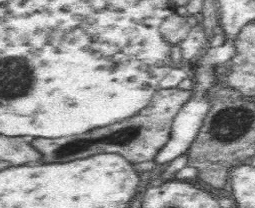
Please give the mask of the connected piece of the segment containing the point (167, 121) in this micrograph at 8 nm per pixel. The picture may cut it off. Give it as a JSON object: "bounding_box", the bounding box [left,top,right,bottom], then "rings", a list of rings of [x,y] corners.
{"bounding_box":[33,87,194,164],"rings":[[[178,87],[160,88],[149,106],[133,118],[107,126],[107,128],[99,128],[95,132],[87,132],[85,140],[91,140],[91,146],[87,150],[63,152],[61,140],[47,140],[47,138],[39,138],[33,144],[43,154],[45,162],[65,162],[65,160],[75,160],[75,158],[83,158],[83,156],[103,154],[103,152],[115,152],[115,154],[127,156],[127,160],[131,160],[134,164],[145,162],[147,158],[155,158],[156,154],[167,144],[172,133],[174,118],[187,103],[190,103],[191,99],[194,99],[193,90],[182,90]]]}

